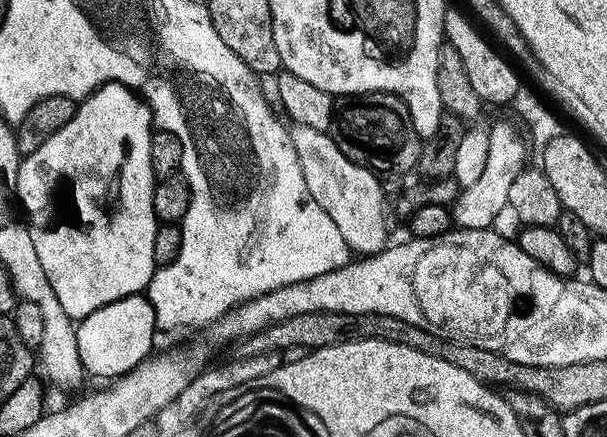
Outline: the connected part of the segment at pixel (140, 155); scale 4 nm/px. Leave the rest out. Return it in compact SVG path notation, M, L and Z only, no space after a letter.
M103 84L76 107L73 118L69 118L69 122L65 122L65 126L61 126L61 130L57 130L57 134L53 134L53 138L49 138L49 142L37 146L37 150L33 150L33 154L21 159L16 184L17 200L25 213L25 220L30 227L33 244L36 246L37 256L45 272L45 277L48 278L50 286L57 294L58 301L69 317L82 318L93 314L93 310L97 310L101 306L109 306L109 302L117 302L126 296L138 296L146 293L149 282L153 278L157 267L153 258L153 238L157 234L159 224L153 214L153 190L157 177L149 154L152 131L151 107L139 93L131 91L123 84Z

